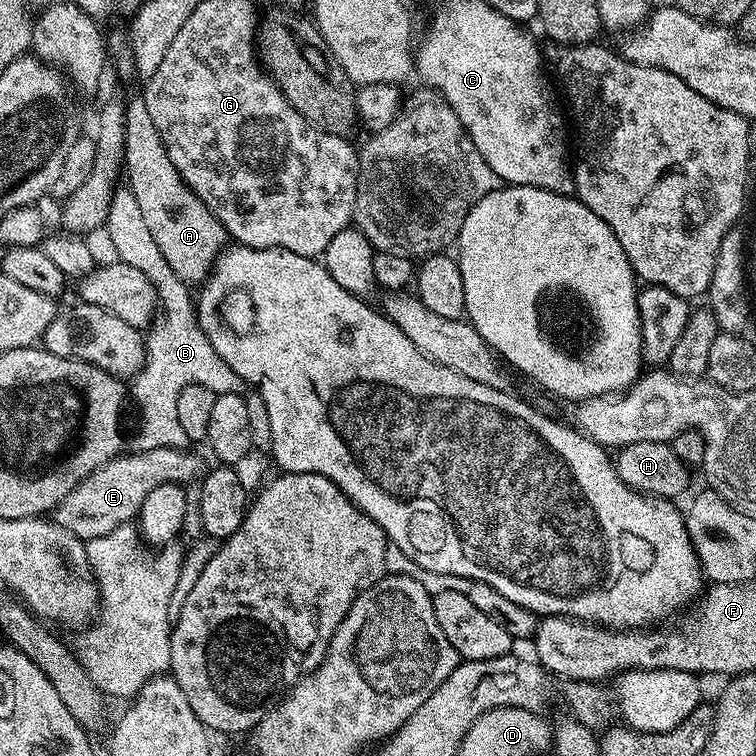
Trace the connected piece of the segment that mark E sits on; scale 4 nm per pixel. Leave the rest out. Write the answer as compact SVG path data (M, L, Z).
M184 448L150 449L145 452L129 451L98 466L54 510L54 523L62 530L70 530L80 540L102 538L117 526L133 523L140 515L142 502L158 486L167 484L191 485L205 475L204 460Z

